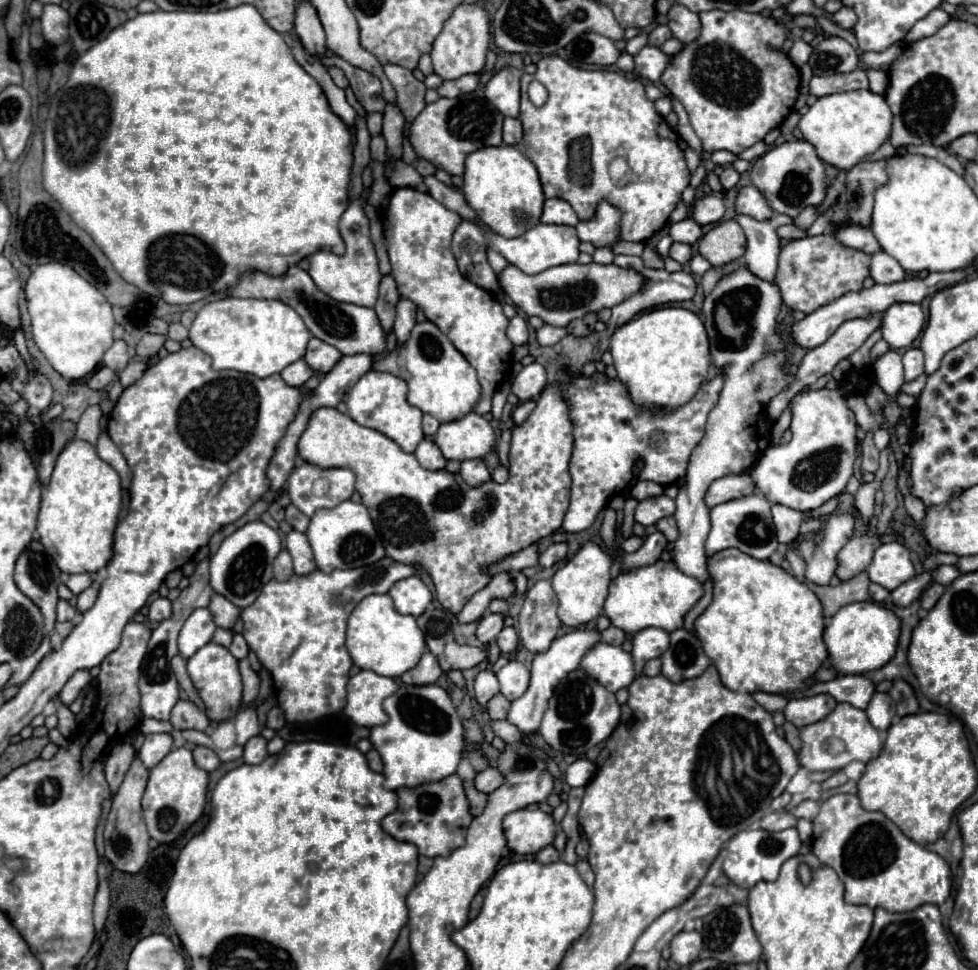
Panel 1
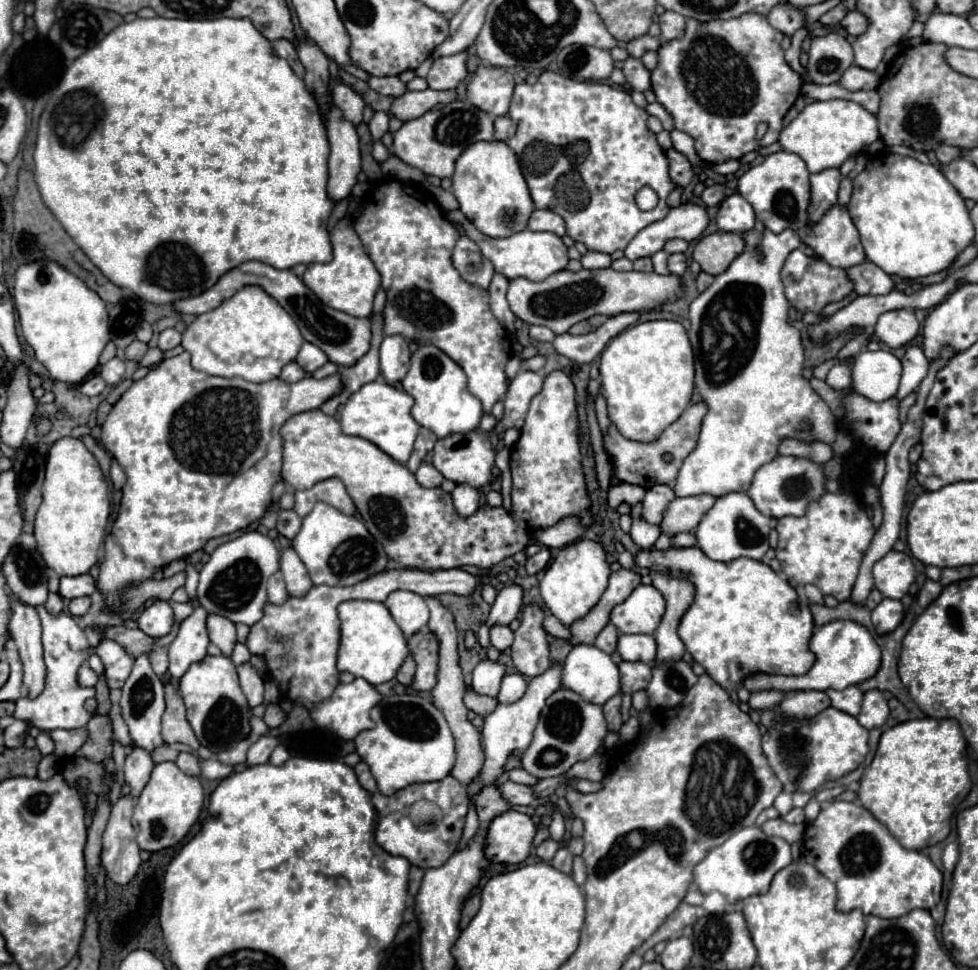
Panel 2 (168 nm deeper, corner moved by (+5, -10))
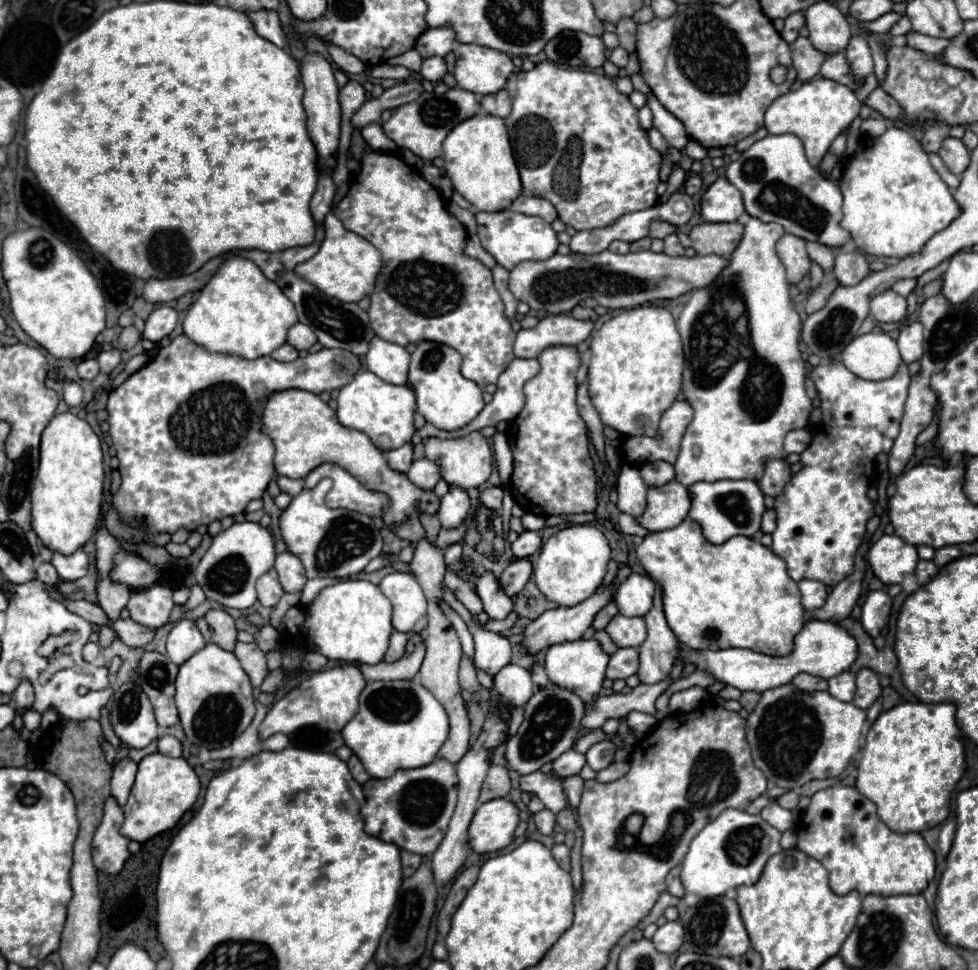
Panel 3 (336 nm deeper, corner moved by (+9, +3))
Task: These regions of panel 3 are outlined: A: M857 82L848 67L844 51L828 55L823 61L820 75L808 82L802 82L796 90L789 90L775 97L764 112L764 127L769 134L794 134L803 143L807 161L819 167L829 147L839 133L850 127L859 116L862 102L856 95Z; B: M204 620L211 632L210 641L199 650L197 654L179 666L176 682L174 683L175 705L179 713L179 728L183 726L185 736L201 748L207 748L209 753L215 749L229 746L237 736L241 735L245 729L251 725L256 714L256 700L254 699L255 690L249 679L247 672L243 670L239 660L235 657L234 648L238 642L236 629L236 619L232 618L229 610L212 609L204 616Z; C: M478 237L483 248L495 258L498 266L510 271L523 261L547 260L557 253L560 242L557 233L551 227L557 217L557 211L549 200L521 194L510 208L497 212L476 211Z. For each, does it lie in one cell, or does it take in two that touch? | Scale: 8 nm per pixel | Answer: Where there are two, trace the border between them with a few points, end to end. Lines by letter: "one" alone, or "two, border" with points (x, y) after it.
A: two, border (819, 76), (838, 81), (855, 90)
B: two, border (210, 640), (224, 649), (233, 651)
C: two, border (509, 208), (522, 213), (539, 215), (550, 223)

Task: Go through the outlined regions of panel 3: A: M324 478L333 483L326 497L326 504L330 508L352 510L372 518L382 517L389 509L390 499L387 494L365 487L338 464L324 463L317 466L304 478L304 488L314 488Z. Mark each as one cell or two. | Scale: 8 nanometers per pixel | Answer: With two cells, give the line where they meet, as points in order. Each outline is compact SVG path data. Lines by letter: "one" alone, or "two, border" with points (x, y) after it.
A: one

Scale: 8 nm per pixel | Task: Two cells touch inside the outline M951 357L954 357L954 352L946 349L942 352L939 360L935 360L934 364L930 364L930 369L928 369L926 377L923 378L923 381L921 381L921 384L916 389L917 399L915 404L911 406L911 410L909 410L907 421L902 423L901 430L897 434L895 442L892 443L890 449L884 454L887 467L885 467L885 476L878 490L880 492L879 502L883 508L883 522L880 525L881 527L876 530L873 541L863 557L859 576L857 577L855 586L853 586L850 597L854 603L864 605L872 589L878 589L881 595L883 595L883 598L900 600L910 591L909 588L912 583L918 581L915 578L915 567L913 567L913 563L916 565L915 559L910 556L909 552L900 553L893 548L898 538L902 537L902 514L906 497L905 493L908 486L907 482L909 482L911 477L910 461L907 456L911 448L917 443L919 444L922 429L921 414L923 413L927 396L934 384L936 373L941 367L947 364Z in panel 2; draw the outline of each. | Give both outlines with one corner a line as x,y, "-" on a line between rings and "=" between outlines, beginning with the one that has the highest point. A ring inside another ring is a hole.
946,349
942,352
942,356
939,357
939,360
935,360
934,364
930,364
930,369
928,369
926,377
923,378
923,381
921,381
921,384
916,389
917,399
915,404
911,406
911,410
909,410
907,421
902,423
901,430
899,434
897,434
895,442
892,443
890,449
888,449
888,451
886,451
884,454
887,467
885,467
885,476
883,477
883,482
881,483
878,490
880,492
879,502
883,508
883,522
880,525
881,527
876,530
873,541
863,557
859,576
857,577
855,586
853,586
853,591
850,597
851,601
854,603
864,605
865,600
867,600
867,596
869,596
869,592
874,589
872,565
875,565
876,561
882,559
882,557
887,555
889,551
894,550
893,548
896,544
896,541
898,541
898,538
902,537
902,514
906,497
905,493
908,486
907,482
909,482
911,477
910,461
907,456
911,448
917,443
919,444
922,429
921,414
923,413
927,396
929,395
934,384
936,373
939,371
939,369
941,369
941,367
947,364
951,357
954,357
954,352
951,352
950,349
=
891,550
872,565
874,589
878,589
883,598
902,599
910,590
915,578
915,559
909,552

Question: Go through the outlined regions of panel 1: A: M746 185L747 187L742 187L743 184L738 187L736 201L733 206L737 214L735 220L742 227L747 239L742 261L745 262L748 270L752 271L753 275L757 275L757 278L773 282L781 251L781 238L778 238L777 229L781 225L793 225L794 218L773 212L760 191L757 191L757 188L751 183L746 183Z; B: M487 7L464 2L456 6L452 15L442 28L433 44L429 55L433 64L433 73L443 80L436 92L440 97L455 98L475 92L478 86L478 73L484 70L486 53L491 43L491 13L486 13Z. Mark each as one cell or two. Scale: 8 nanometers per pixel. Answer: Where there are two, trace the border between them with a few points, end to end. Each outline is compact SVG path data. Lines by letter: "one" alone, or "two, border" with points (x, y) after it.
A: two, border (773, 212), (769, 218), (764, 220), (759, 220), (748, 214), (737, 214)
B: two, border (477, 74), (463, 74), (457, 79), (443, 81)

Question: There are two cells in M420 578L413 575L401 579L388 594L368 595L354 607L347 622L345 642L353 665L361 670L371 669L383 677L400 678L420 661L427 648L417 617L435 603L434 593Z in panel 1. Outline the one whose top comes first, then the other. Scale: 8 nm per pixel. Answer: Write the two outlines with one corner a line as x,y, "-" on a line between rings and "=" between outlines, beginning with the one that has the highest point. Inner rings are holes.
418,575
394,583
387,595
390,595
394,609
401,615
417,618
435,603
434,593
424,584
=
387,594
368,595
354,607
347,622
345,644
353,665
391,678
400,678
405,671
412,669
427,650
417,618
398,613

